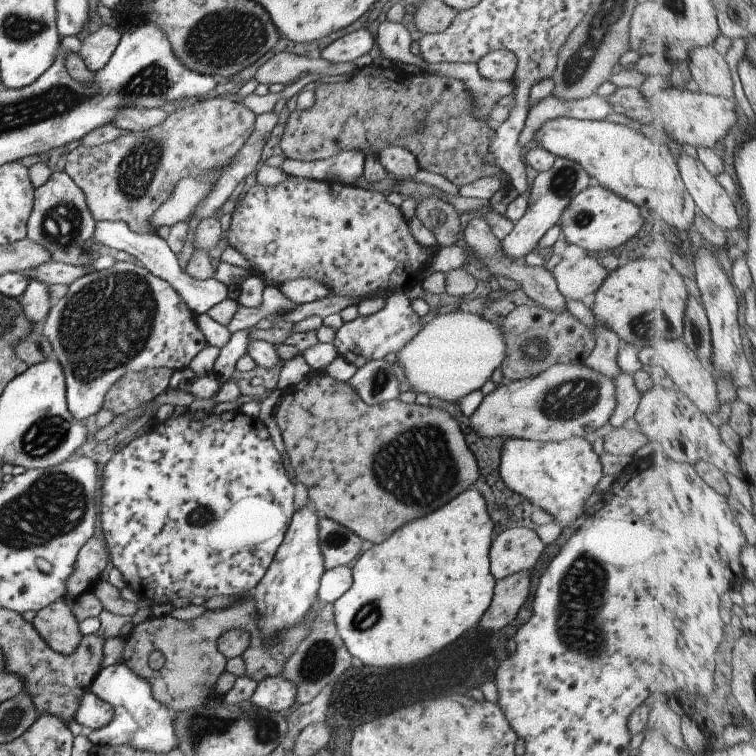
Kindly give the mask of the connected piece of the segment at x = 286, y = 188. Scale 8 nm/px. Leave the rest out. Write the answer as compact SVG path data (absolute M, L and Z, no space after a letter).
M287 176L287 180L275 184L275 186L263 186L263 184L255 183L250 187L240 201L235 201L234 211L231 212L230 223L227 230L225 240L228 241L229 247L233 250L237 250L241 256L247 258L247 262L251 264L253 268L252 276L257 276L268 282L269 285L280 286L282 282L290 281L298 278L311 278L311 280L319 280L319 282L325 282L327 288L329 288L329 296L357 296L365 298L373 297L384 293L385 295L394 295L395 292L404 292L409 287L422 282L425 275L425 268L431 269L431 260L433 260L434 249L423 248L419 246L413 236L409 234L409 226L407 221L403 218L403 215L399 211L399 208L391 205L385 199L385 196L380 192L362 189L355 185L347 185L339 182L331 182L325 180L309 180L303 177Z

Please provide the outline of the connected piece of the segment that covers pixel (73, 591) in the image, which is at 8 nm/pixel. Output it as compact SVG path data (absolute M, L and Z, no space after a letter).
M91 536L77 552L73 572L65 580L63 602L70 602L76 596L88 590L99 578L101 570L108 566L109 550L103 536Z

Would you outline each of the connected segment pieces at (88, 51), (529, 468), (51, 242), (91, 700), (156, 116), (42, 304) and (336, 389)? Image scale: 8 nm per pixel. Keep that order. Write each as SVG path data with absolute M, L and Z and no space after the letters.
M108 25L80 37L81 48L78 55L91 73L99 72L101 67L107 64L119 39L120 34Z
M587 437L551 442L503 439L498 470L503 484L509 490L549 514L553 518L551 522L562 529L586 512L585 502L595 492L597 482L604 475L599 456L593 452L590 438Z
M57 168L42 186L34 190L32 207L26 222L26 237L33 240L33 244L45 248L51 262L100 271L108 268L109 264L107 260L95 260L97 254L94 245L91 245L91 240L94 240L94 222L86 206L83 191L77 188L63 169Z
M88 690L79 700L81 702L75 710L74 720L84 731L101 728L111 720L113 708L98 696L91 694L91 691Z
M121 108L111 124L123 131L141 132L161 124L165 116L167 113L163 108Z
M28 280L23 294L17 298L23 316L38 327L45 322L45 315L49 312L47 290L49 290L48 284L37 282L37 280Z
M309 372L297 384L284 389L281 393L280 404L274 410L274 420L281 435L285 454L287 454L290 466L293 468L294 476L297 481L305 485L308 500L315 506L320 516L333 520L337 524L342 524L361 540L367 540L372 544L383 542L385 538L389 538L389 534L393 534L393 530L397 530L405 522L411 522L423 514L441 508L443 504L453 500L477 480L477 463L465 443L465 430L462 426L457 426L455 418L449 412L445 412L441 408L417 405L413 402L403 403L398 398L369 406L357 396L348 381L337 381L324 373Z

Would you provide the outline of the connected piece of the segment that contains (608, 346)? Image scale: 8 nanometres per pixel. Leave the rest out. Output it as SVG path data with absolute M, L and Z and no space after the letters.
M595 323L593 330L595 332L591 332L591 334L594 338L594 347L583 364L591 370L599 372L601 376L615 380L616 376L621 373L615 364L617 351L621 347L621 340L611 330L607 330L605 326L599 326L597 323Z

